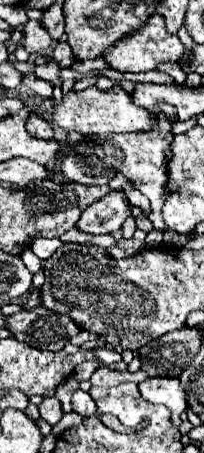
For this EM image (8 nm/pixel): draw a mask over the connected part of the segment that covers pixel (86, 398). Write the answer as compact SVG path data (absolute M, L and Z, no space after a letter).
M75 391L73 397L71 397L71 403L73 403L73 411L79 413L81 417L87 418L97 415L95 401L93 401L91 395L85 393L85 391Z

